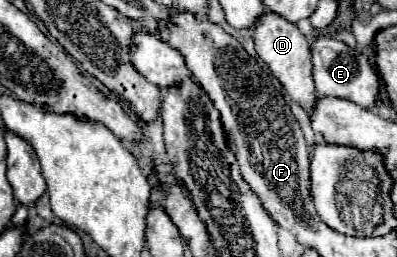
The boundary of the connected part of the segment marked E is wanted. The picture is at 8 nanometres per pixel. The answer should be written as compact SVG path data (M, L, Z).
M317 37L313 45L313 79L319 97L347 99L365 109L373 109L379 99L379 77L369 57L331 37Z

